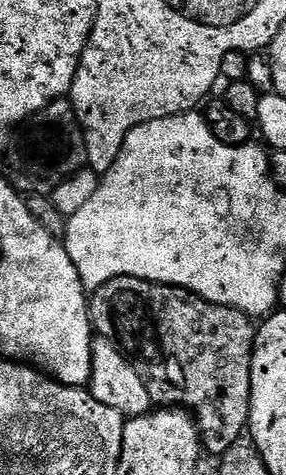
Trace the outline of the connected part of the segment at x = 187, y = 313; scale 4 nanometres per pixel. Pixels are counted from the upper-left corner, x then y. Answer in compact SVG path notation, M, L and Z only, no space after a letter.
M111 278L99 286L89 302L89 319L97 336L109 339L142 376L157 406L176 406L188 410L201 431L204 451L220 458L246 435L251 410L251 362L257 337L254 321L238 308L207 302L207 298L143 278Z

